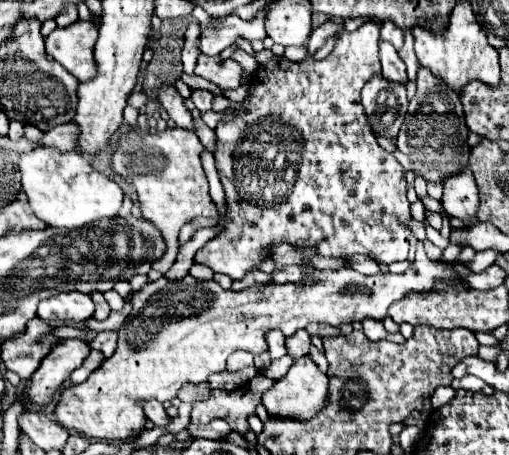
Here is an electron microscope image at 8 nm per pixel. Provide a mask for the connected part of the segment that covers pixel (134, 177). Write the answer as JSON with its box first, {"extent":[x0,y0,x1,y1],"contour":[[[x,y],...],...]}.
{"extent":[112,128,218,280],"contour":[[[166,128],[160,134],[148,134],[140,130],[126,130],[118,134],[118,148],[112,158],[112,170],[136,188],[142,216],[158,226],[169,246],[161,261],[142,261],[142,268],[133,269],[131,274],[121,280],[128,280],[136,274],[147,275],[152,268],[165,274],[178,253],[180,228],[196,216],[218,216],[216,206],[208,194],[206,174],[200,164],[202,150],[204,146],[200,144],[198,136],[194,136],[192,130],[188,132],[182,128]]]}

